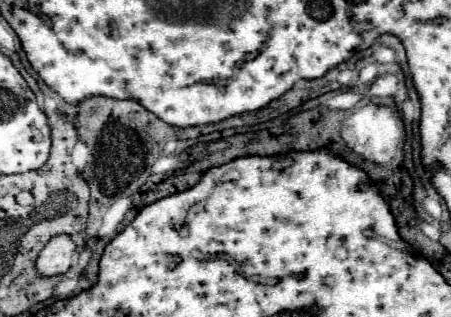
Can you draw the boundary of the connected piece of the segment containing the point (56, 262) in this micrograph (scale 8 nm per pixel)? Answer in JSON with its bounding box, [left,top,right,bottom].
[36,236,76,278]

